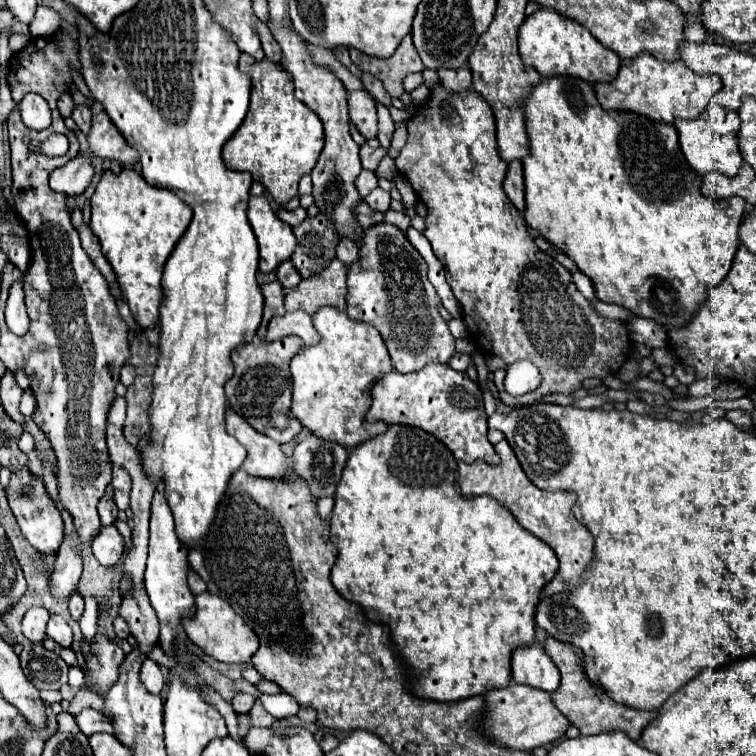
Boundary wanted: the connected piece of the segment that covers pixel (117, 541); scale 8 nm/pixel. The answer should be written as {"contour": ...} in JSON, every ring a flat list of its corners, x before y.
{"contour":[[116,526,102,528,92,538,92,552,94,552,96,560,106,566,114,566,120,560,122,552,124,552,124,540,122,540,120,532,116,530]]}

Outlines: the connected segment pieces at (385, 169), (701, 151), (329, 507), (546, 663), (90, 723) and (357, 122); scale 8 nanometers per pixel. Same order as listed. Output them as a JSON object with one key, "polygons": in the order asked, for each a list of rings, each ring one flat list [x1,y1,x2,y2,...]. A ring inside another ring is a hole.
{"polygons":[[[390,156,382,158,382,162,378,164,376,168,376,176,382,176,382,178,394,178,398,172,396,172,396,166,394,166,394,160]],[[710,102,706,106,706,110,696,118,696,120,684,120,684,118,676,118,674,126,678,130,678,140,680,140,680,148,688,160,688,164,700,172,700,174,708,174,708,172,722,172,726,176,736,176,740,164,742,164,742,156,736,144,736,132,740,130,740,118,738,112,722,108,720,104]],[[333,497,320,498,317,500,316,504,319,515,325,520,329,519,334,507,334,498]],[[540,642,520,646,512,654,512,678,518,684,554,692,560,684,560,672]],[[86,708,82,710,78,716,76,716,76,722,78,722,78,728,86,734,86,736,92,736,96,732,112,732,112,724,108,724,108,718,98,712,98,710,92,710,92,708]],[[364,90,350,92,348,110,350,110,350,120,358,128,358,132,364,138,374,138,378,128,376,128,376,106,374,106,372,96]]]}

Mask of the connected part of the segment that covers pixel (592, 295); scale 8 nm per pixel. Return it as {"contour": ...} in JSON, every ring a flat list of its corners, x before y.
{"contour":[[574,272,574,274,572,274,572,278,574,278,576,288,584,294,584,298,586,298,586,300,590,300,592,304,596,304,596,302,598,302,598,298,596,298,596,292,594,292,592,282,590,282,582,272]]}

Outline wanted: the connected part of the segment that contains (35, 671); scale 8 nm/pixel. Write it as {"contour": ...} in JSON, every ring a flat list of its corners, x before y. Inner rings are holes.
{"contour":[[26,642,20,664,26,678,38,690,60,690,60,686,68,682,68,664,58,654,46,650,42,642]]}

